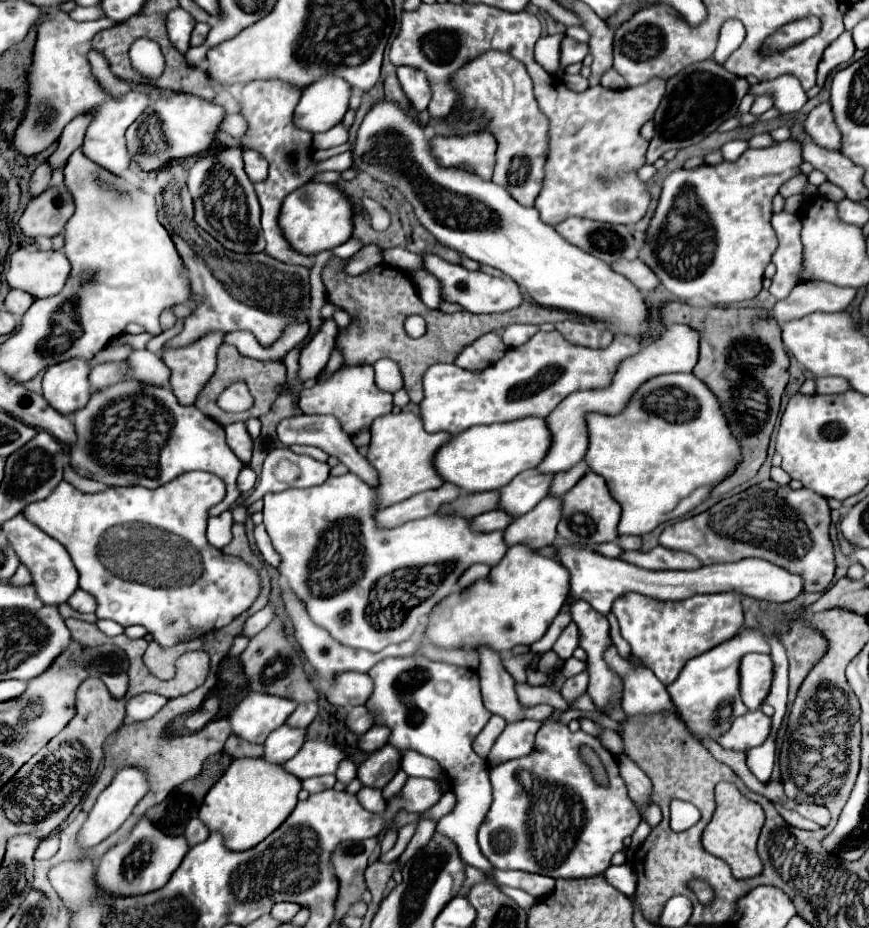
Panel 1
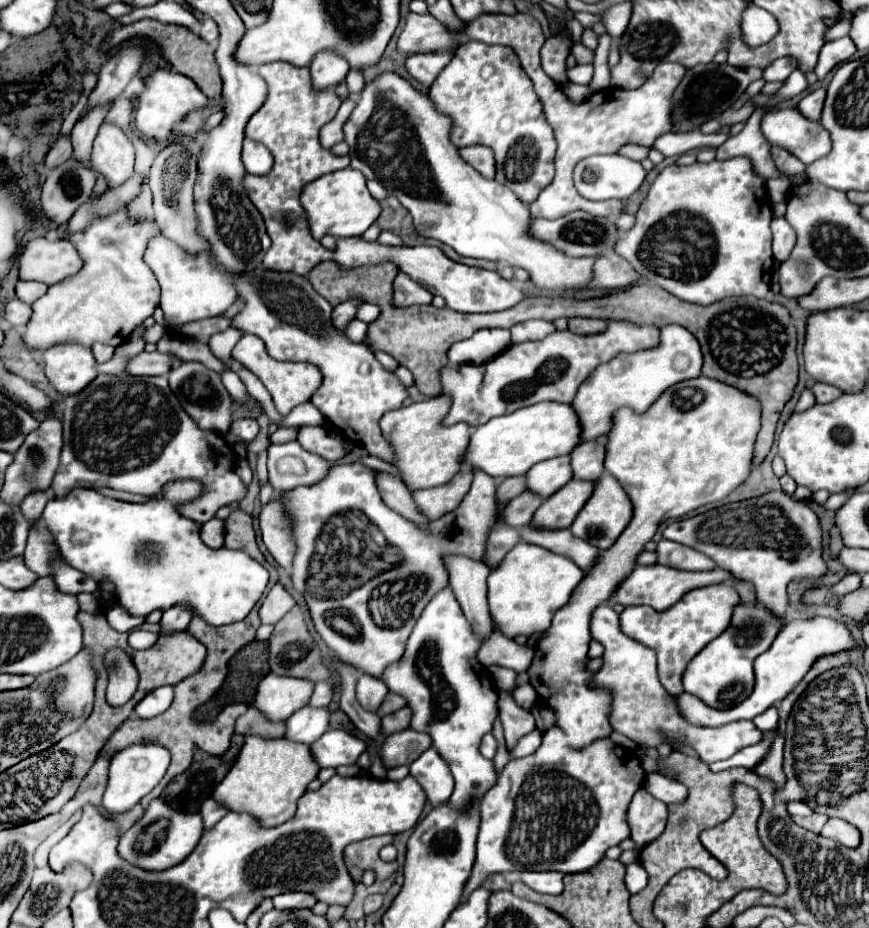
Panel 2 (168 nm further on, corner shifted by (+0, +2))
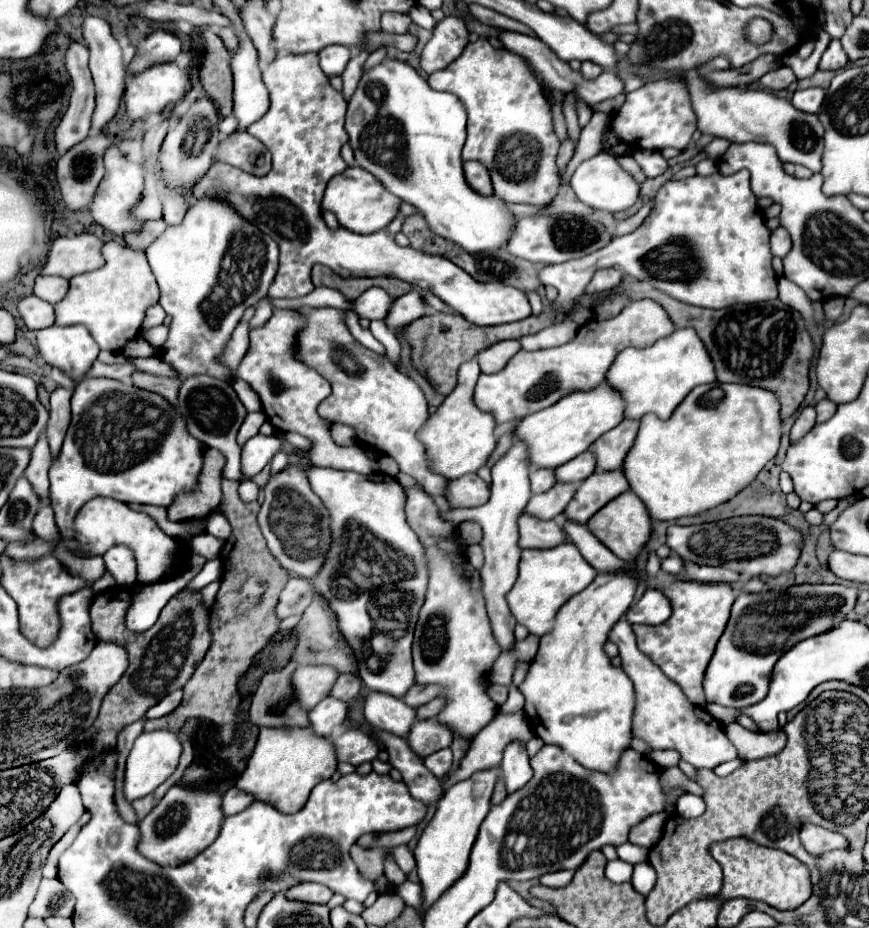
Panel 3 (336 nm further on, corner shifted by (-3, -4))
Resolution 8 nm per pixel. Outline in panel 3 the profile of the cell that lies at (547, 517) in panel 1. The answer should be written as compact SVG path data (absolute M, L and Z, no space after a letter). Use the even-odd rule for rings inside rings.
M618 468L614 472L594 472L588 476L578 488L576 496L564 510L564 518L586 524L592 514L596 514L602 506L606 506L616 496L630 490L630 484L624 476L624 470Z

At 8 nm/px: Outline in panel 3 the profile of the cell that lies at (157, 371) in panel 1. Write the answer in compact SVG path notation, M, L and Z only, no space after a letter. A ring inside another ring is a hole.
M136 337L136 340L132 340L132 342L122 350L122 354L127 357L149 358L156 354L156 350L154 350L154 348L152 348L143 338Z

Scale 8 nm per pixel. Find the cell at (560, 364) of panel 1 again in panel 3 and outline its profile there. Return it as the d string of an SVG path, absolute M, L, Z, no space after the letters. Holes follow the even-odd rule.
M650 298L632 300L618 316L610 320L590 320L588 324L584 324L578 330L576 338L568 344L536 352L520 350L502 372L482 374L476 384L474 402L480 410L492 414L498 424L524 418L556 404L560 398L572 392L596 388L600 382L604 382L608 368L624 348L650 346L656 340L672 334L674 330L676 326L672 324L664 308L660 308L660 304Z

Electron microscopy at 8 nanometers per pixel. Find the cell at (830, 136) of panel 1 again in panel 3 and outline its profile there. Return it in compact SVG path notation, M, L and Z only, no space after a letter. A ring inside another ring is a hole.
M806 88L806 90L796 90L792 96L792 104L802 110L802 112L810 112L810 114L818 114L822 102L824 102L826 90L822 88Z

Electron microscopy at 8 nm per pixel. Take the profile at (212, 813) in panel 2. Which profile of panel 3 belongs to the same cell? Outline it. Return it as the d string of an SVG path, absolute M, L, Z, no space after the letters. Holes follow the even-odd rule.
M232 786L226 794L224 794L224 802L222 802L222 808L224 808L224 816L232 816L232 814L238 814L242 812L244 808L248 808L250 804L254 802L254 796Z

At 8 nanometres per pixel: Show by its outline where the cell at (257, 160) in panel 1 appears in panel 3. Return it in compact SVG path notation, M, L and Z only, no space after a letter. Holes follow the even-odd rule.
M234 132L226 136L216 150L216 160L246 170L256 176L270 172L270 152L268 148L248 132Z

